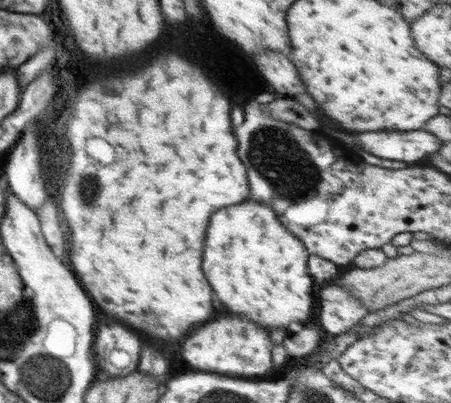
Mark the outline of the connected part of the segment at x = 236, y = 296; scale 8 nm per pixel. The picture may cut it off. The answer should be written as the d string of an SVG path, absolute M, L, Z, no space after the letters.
M247 198L211 216L203 272L229 312L251 318L263 328L285 328L289 322L305 322L311 316L313 278L308 271L309 257L305 244L287 231L269 204Z

